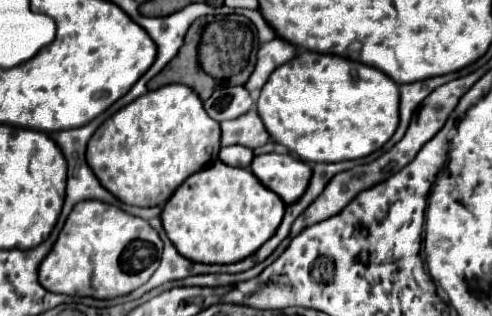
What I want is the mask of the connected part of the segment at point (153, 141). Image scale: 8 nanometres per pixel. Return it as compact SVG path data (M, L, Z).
M168 84L152 90L128 106L110 116L90 138L86 148L86 162L92 166L94 176L106 190L110 190L120 202L152 208L164 204L174 190L194 172L202 170L220 152L220 126L214 122L200 102L200 98L184 84Z

